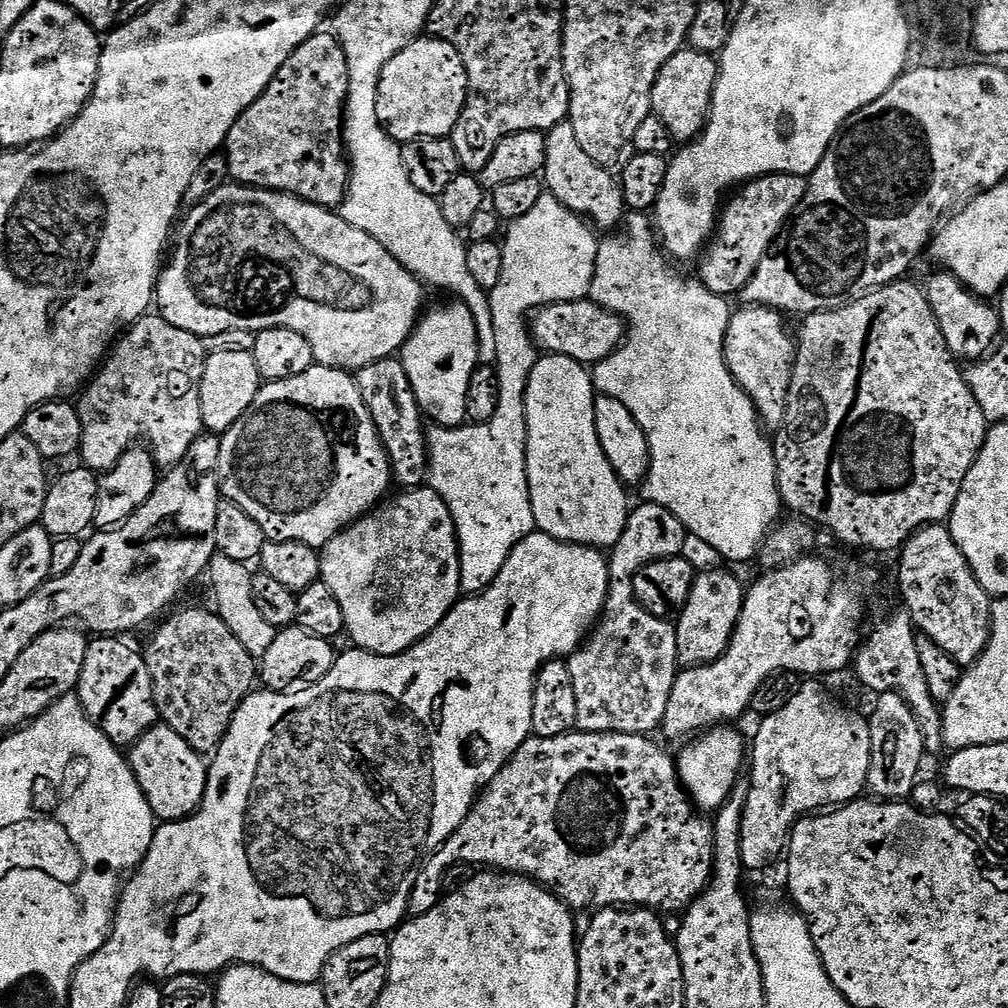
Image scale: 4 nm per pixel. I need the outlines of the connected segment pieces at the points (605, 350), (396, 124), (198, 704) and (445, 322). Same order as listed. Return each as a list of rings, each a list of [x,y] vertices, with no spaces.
[[[585,298],[562,301],[560,304],[550,304],[536,309],[530,320],[530,333],[532,343],[541,353],[574,358],[579,364],[595,366],[623,344],[626,335],[626,322],[617,312],[606,310],[602,306],[592,303],[591,299]]]
[[[417,38],[386,66],[378,82],[378,122],[391,140],[401,145],[411,140],[451,137],[468,93],[466,66],[454,46],[445,40]]]
[[[184,608],[174,613],[153,634],[148,649],[143,649],[142,655],[150,670],[157,717],[168,724],[174,734],[186,738],[188,745],[196,752],[215,753],[224,735],[228,733],[236,708],[253,691],[252,679],[255,681],[258,676],[258,660],[247,652],[215,611],[207,612],[204,608]]]
[[[451,303],[441,308],[429,307],[398,353],[421,413],[441,428],[459,428],[468,420],[466,390],[470,387],[470,374],[474,374],[480,358],[470,310],[465,304]]]

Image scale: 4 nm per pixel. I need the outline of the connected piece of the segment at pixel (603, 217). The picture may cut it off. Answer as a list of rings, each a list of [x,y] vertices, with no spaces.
[[[567,122],[554,126],[544,137],[546,162],[542,173],[543,187],[572,212],[587,218],[597,229],[615,230],[620,227],[625,215],[624,195],[617,177],[608,173],[603,164],[596,164],[586,150],[582,150],[574,126]]]

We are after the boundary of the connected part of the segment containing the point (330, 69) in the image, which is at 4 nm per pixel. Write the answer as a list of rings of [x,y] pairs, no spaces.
[[[321,30],[315,32],[310,38],[306,38],[306,42],[302,42],[302,46],[298,46],[298,50],[294,50],[294,54],[290,54],[290,58],[286,58],[284,65],[281,66],[278,74],[270,82],[270,86],[266,86],[264,93],[234,122],[230,134],[224,139],[223,151],[226,153],[228,161],[227,175],[235,183],[243,184],[250,188],[267,188],[270,192],[282,192],[290,196],[297,196],[299,200],[304,200],[307,204],[317,204],[320,208],[329,210],[339,209],[344,202],[345,193],[348,192],[348,173],[350,171],[348,158],[344,151],[344,137],[342,135],[344,103],[347,97],[348,71],[346,70],[346,56],[342,46],[331,31]]]

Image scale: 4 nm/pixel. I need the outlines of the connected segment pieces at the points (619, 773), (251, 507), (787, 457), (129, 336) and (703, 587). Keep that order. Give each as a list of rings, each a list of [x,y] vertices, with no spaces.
[[[573,730],[562,734],[558,738],[542,738],[541,736],[529,736],[526,742],[522,742],[522,746],[518,746],[518,750],[508,759],[502,766],[502,770],[498,770],[498,774],[494,779],[485,784],[480,795],[476,797],[476,803],[473,804],[472,809],[466,814],[466,818],[462,822],[462,826],[458,826],[458,830],[454,830],[454,834],[444,844],[439,845],[435,849],[436,852],[432,856],[432,860],[425,859],[423,863],[419,865],[418,871],[411,877],[410,887],[408,890],[408,908],[407,915],[409,917],[421,916],[426,914],[434,908],[434,906],[442,899],[442,893],[444,888],[444,875],[451,870],[455,864],[480,864],[476,866],[483,866],[488,870],[499,870],[502,872],[510,872],[518,876],[527,876],[529,880],[534,880],[536,883],[547,888],[548,891],[553,892],[564,904],[568,905],[569,909],[577,910],[576,908],[592,908],[591,910],[599,910],[602,908],[610,908],[613,906],[639,906],[649,910],[659,910],[664,912],[677,912],[677,914],[683,913],[687,909],[688,905],[704,891],[706,885],[708,885],[708,878],[712,875],[712,820],[705,818],[694,807],[687,792],[682,790],[682,785],[676,775],[676,765],[673,757],[666,756],[662,749],[652,741],[647,735],[635,736],[634,734],[618,734],[617,732],[581,732],[579,730]]]
[[[314,366],[294,378],[265,383],[261,387],[260,393],[254,398],[254,402],[250,402],[246,414],[242,414],[242,418],[238,418],[238,422],[234,422],[234,426],[230,426],[220,436],[220,446],[221,452],[218,454],[216,481],[220,486],[221,497],[227,503],[246,510],[246,514],[250,514],[250,518],[254,518],[254,522],[258,522],[258,526],[264,531],[268,540],[302,542],[306,546],[322,550],[343,528],[347,528],[348,525],[354,523],[355,520],[359,520],[361,516],[365,516],[377,504],[381,503],[385,499],[386,493],[384,491],[387,490],[388,484],[393,483],[392,466],[388,462],[388,455],[384,452],[380,435],[377,434],[376,427],[370,418],[368,407],[362,402],[362,396],[355,379],[342,368]]]
[[[901,278],[895,284],[887,284],[881,288],[873,288],[863,296],[855,297],[838,308],[830,308],[822,312],[810,312],[803,317],[800,333],[795,333],[796,361],[792,364],[792,381],[788,390],[788,405],[784,415],[784,423],[780,432],[774,436],[776,454],[776,483],[780,486],[780,498],[785,509],[788,508],[793,517],[799,518],[817,529],[825,528],[833,532],[844,544],[853,544],[856,548],[873,548],[876,552],[892,552],[903,546],[907,540],[921,528],[947,521],[952,515],[952,507],[962,490],[962,482],[976,461],[976,455],[984,440],[988,437],[990,427],[982,414],[978,402],[974,402],[974,394],[970,394],[965,373],[960,372],[957,361],[948,355],[942,334],[938,330],[938,322],[930,310],[928,300],[919,287],[907,284]]]
[[[159,314],[141,316],[113,343],[100,367],[79,393],[80,404],[77,403],[75,409],[82,422],[78,456],[84,459],[81,460],[83,467],[103,474],[114,467],[120,455],[137,442],[147,445],[153,460],[161,469],[167,470],[178,464],[190,450],[191,444],[205,431],[200,409],[200,376],[204,372],[205,359],[201,337],[178,330],[178,326],[170,326],[170,322],[166,322]]]
[[[720,568],[702,571],[695,577],[686,602],[674,620],[676,630],[676,662],[684,668],[698,668],[718,659],[726,650],[744,605],[745,585],[739,584],[728,572]]]

